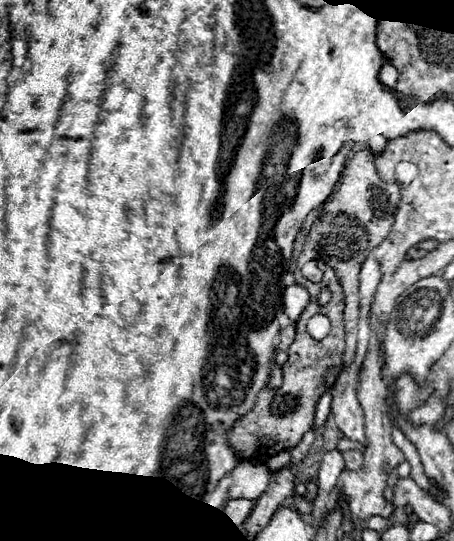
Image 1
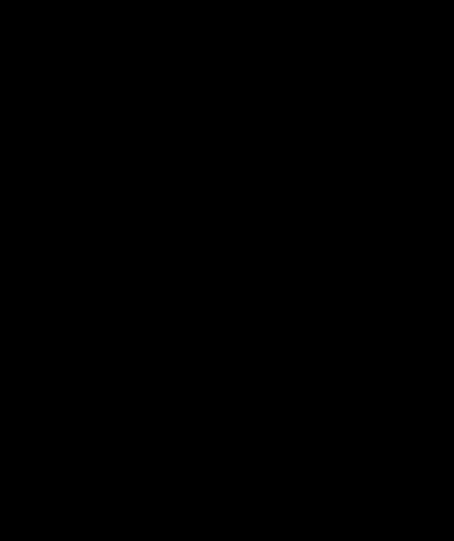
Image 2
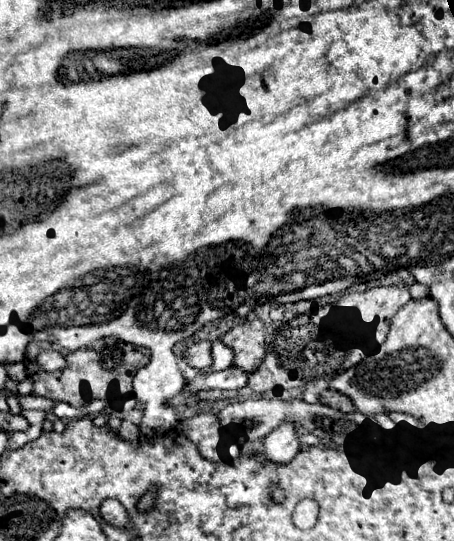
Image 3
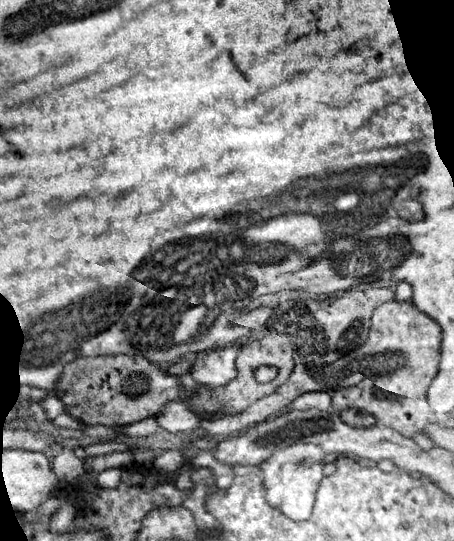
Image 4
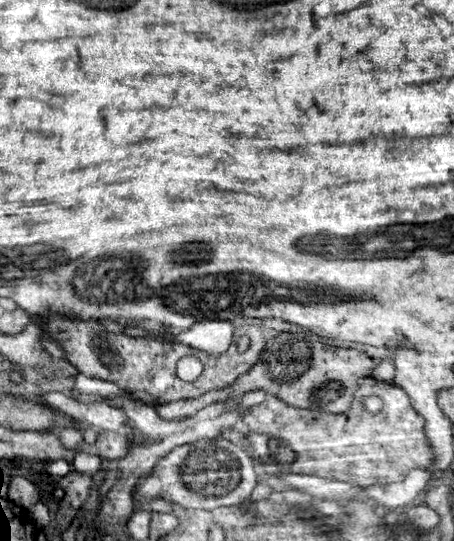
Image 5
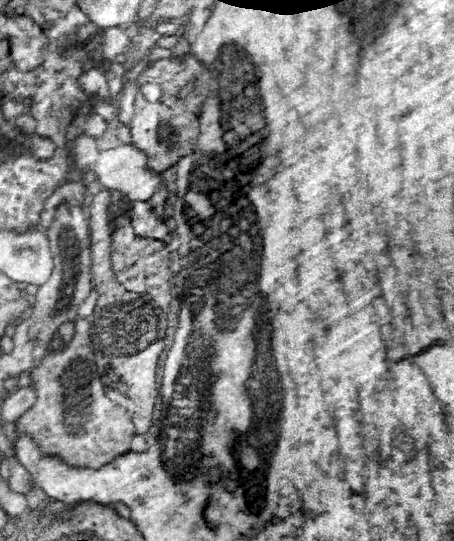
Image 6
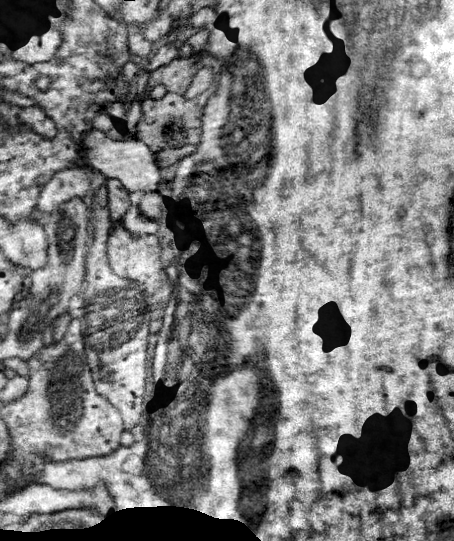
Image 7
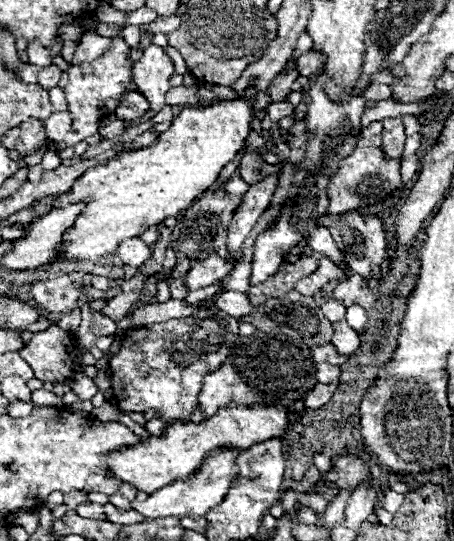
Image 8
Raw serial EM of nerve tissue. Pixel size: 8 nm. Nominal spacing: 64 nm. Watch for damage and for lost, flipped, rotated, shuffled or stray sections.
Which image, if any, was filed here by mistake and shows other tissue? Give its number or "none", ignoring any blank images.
8

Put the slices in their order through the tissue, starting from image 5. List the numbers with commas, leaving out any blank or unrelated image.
5, 1, 4, 6, 7, 3

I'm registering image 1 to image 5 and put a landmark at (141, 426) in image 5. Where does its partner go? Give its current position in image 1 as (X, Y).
(362, 385)

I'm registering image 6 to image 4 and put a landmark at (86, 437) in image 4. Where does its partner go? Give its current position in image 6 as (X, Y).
(128, 72)

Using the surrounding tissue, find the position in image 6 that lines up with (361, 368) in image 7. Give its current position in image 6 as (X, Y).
(367, 360)

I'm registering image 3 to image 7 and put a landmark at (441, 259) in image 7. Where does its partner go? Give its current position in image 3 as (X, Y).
(138, 74)

